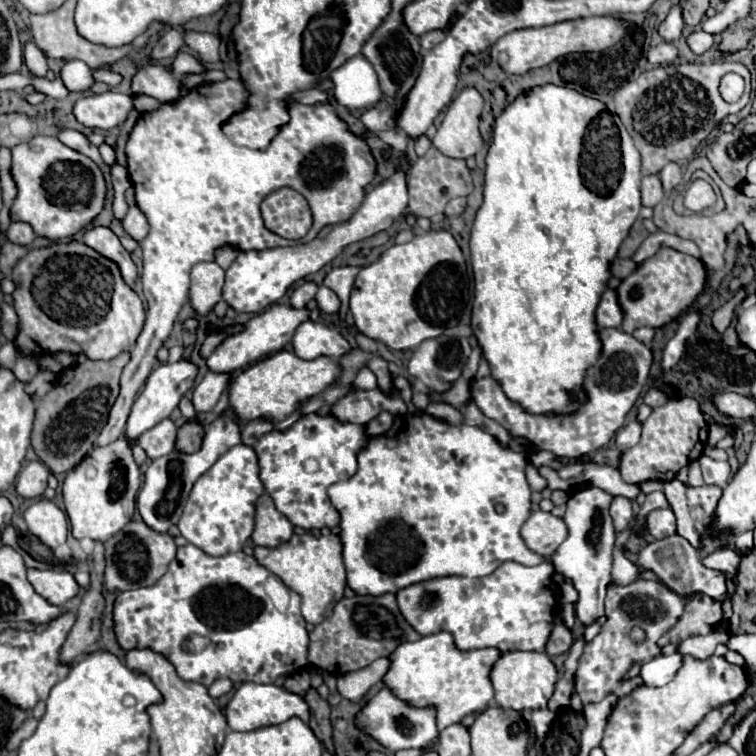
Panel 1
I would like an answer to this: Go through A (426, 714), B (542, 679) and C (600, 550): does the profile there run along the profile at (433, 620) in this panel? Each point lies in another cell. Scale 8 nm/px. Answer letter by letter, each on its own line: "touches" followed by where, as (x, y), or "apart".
A: apart
B: touches (523, 650)
C: touches (552, 564)

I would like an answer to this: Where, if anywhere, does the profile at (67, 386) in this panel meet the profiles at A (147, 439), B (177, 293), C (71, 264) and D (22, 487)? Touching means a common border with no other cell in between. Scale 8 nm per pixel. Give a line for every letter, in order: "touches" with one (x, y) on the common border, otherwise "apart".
A: apart
B: touches (116, 398)
C: touches (104, 359)
D: touches (44, 464)

